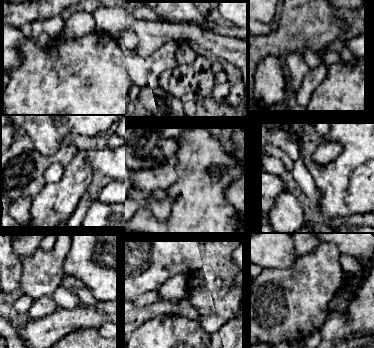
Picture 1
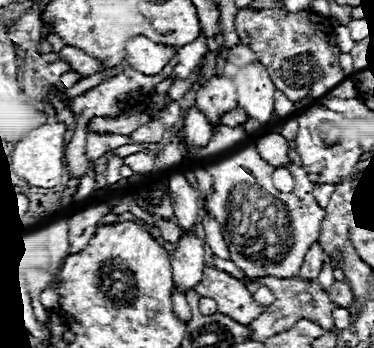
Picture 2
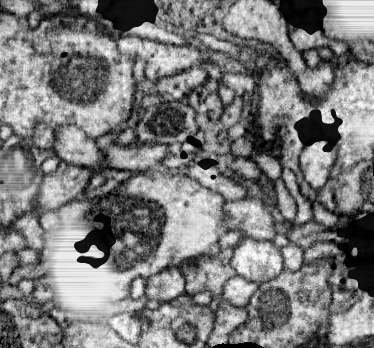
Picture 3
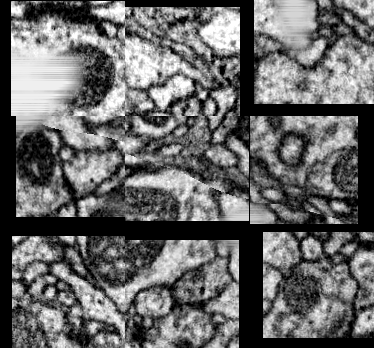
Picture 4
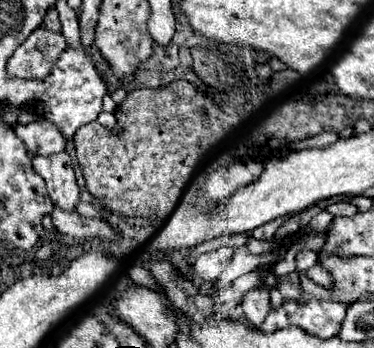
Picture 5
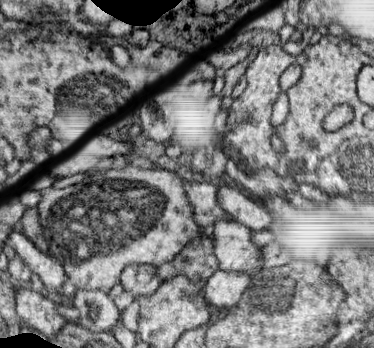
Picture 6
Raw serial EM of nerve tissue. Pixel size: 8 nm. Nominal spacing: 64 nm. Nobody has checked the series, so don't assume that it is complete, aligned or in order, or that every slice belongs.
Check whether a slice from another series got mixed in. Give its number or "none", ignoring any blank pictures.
5

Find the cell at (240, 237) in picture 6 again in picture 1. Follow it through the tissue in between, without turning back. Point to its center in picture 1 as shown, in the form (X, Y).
(272, 248)

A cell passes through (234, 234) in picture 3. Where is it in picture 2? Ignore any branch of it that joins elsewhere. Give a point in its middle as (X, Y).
(237, 116)

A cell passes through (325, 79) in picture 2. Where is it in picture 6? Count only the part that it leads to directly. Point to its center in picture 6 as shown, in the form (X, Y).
(289, 311)

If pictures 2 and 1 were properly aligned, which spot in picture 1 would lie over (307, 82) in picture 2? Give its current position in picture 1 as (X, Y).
(259, 306)

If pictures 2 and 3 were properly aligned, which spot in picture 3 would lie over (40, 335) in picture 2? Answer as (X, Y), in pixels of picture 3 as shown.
(37, 0)

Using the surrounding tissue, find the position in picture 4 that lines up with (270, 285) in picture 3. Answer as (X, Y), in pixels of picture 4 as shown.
(295, 273)

